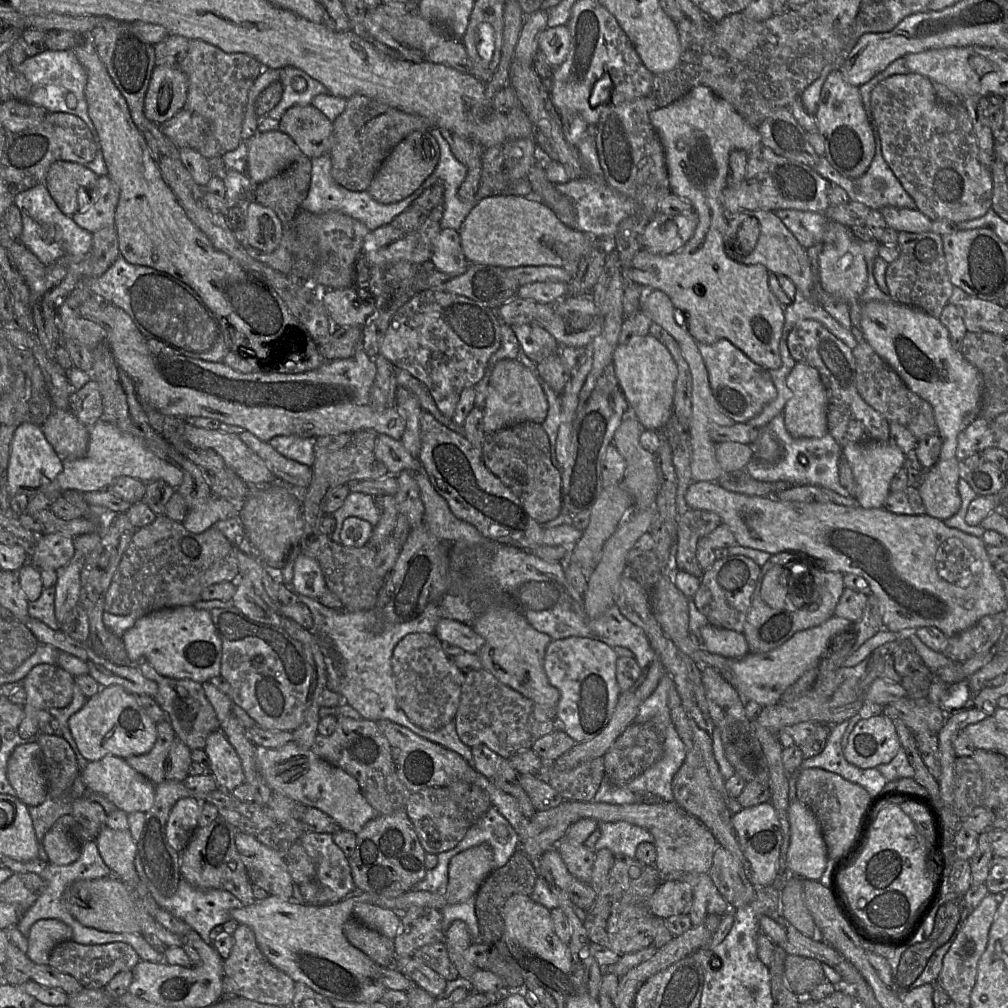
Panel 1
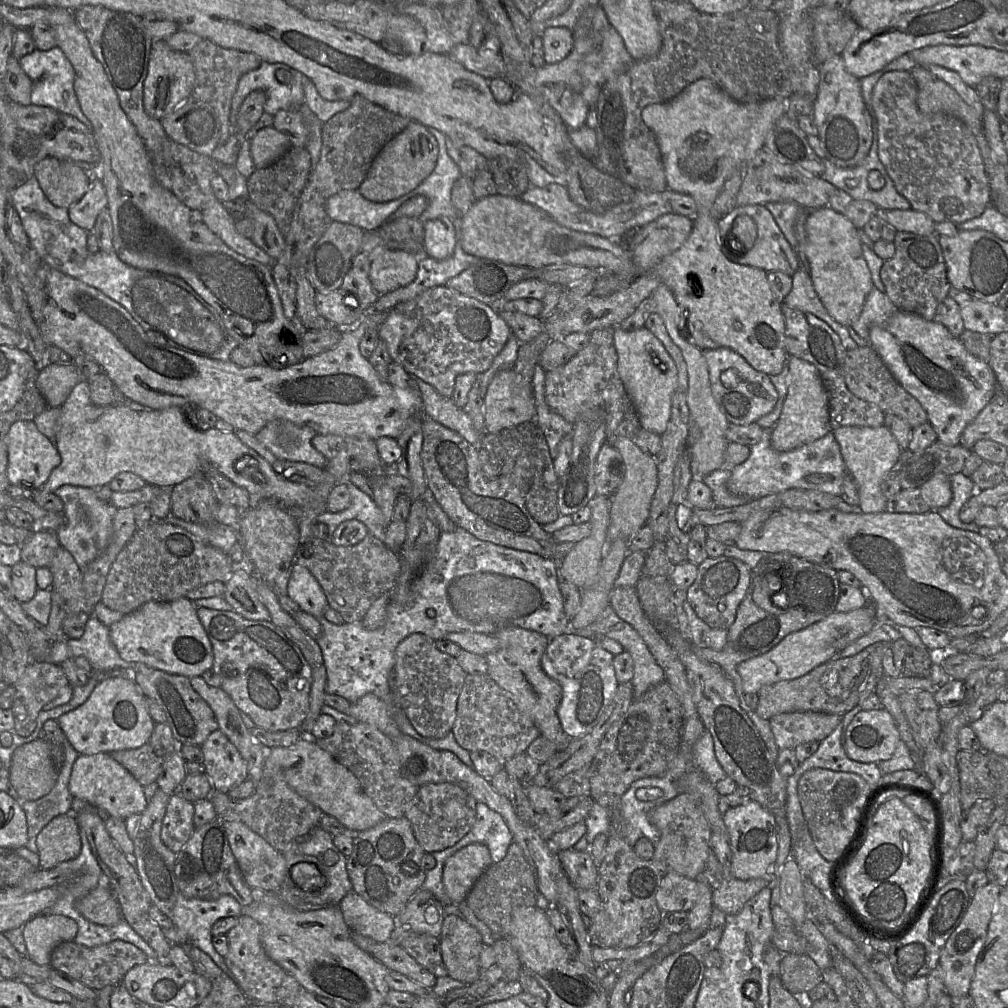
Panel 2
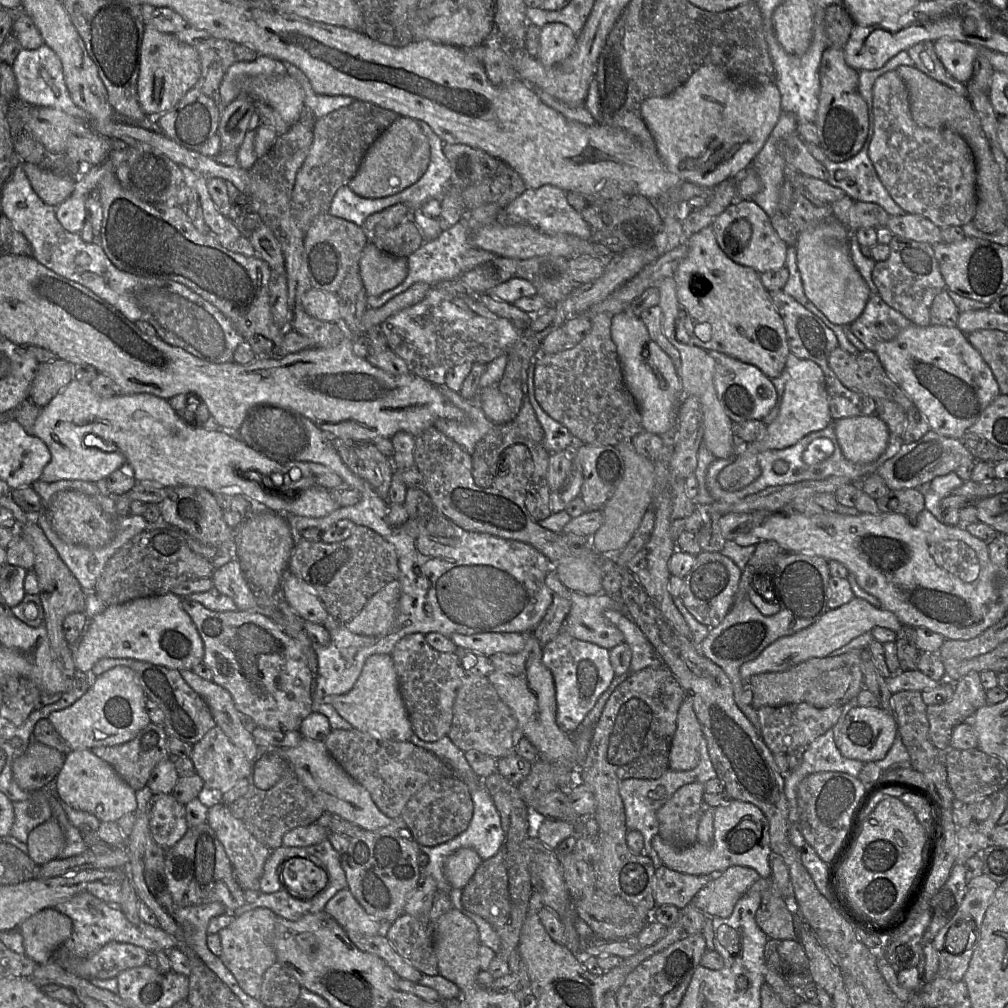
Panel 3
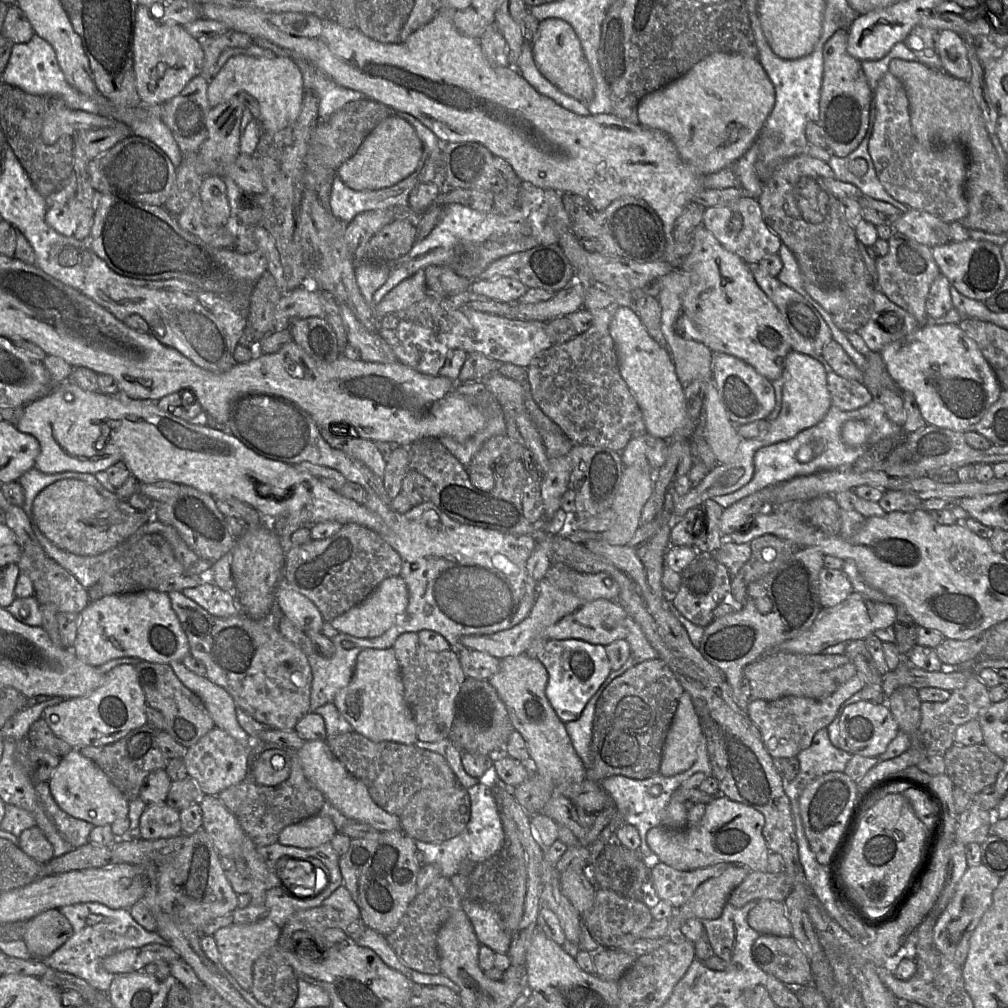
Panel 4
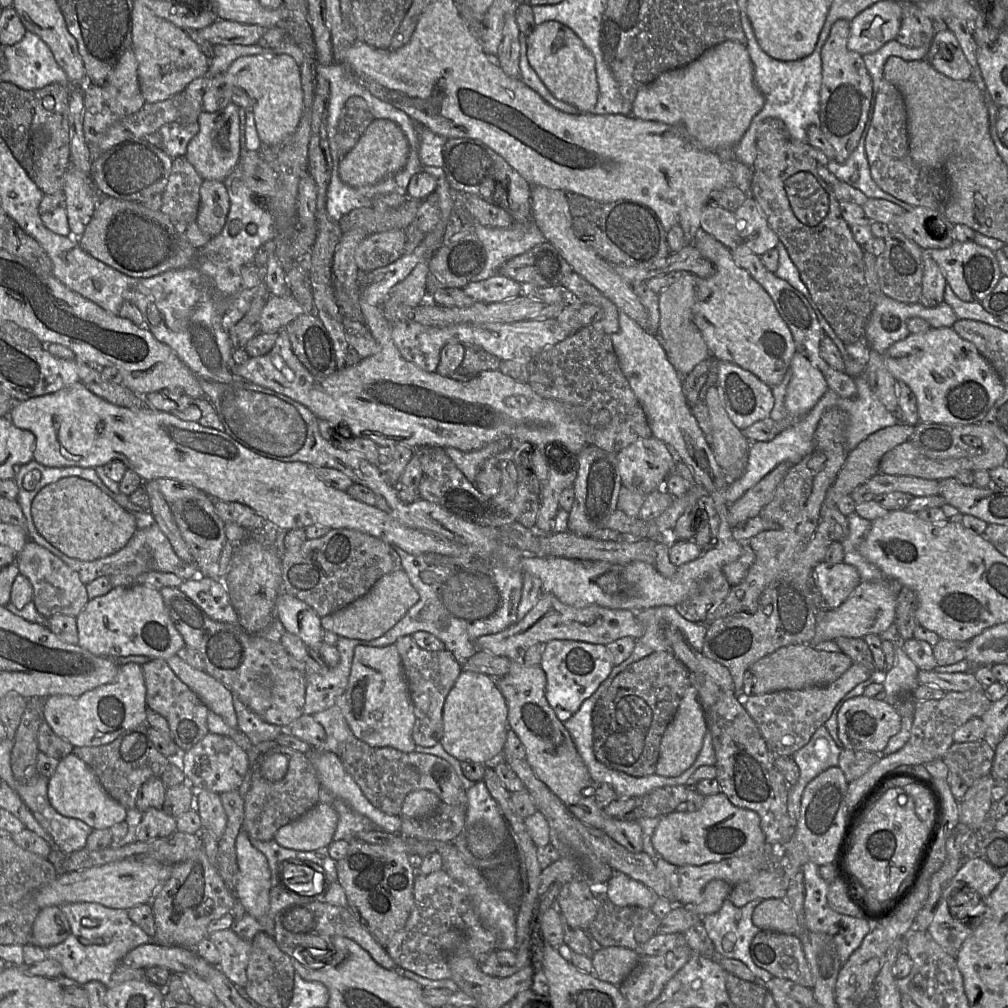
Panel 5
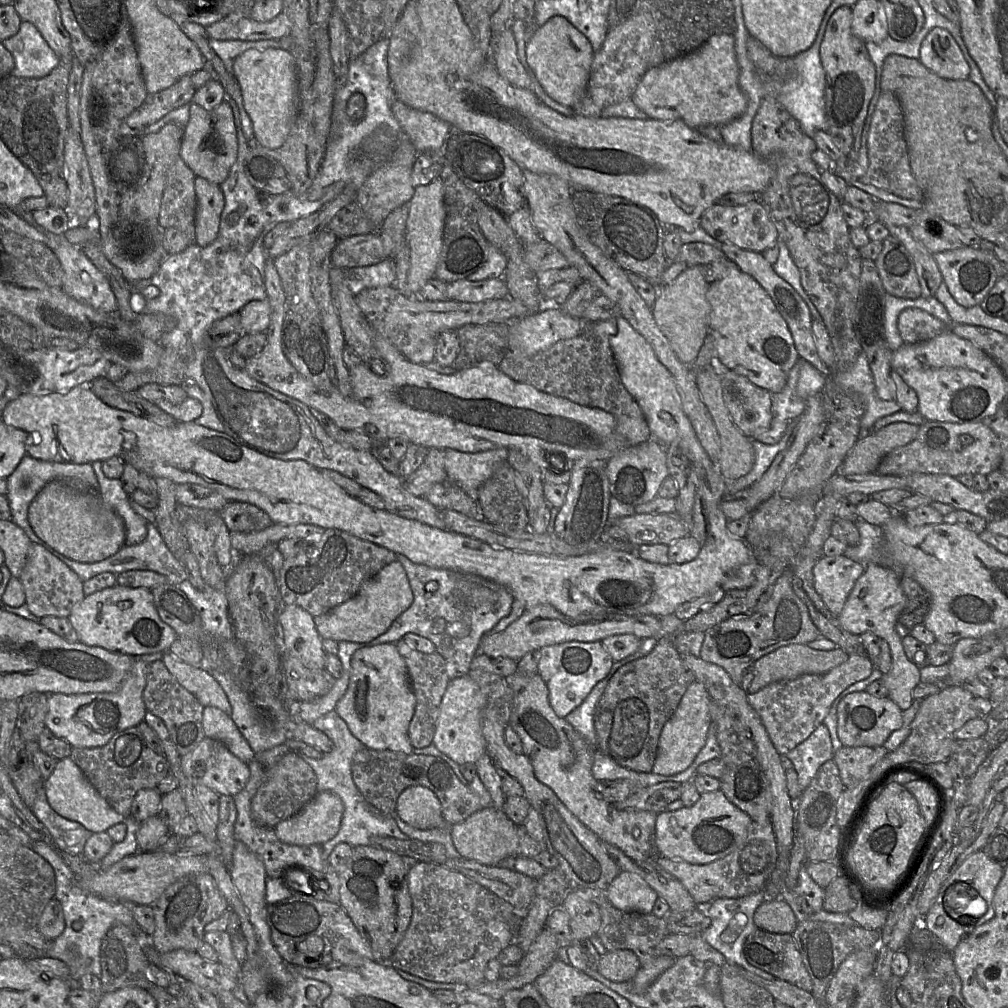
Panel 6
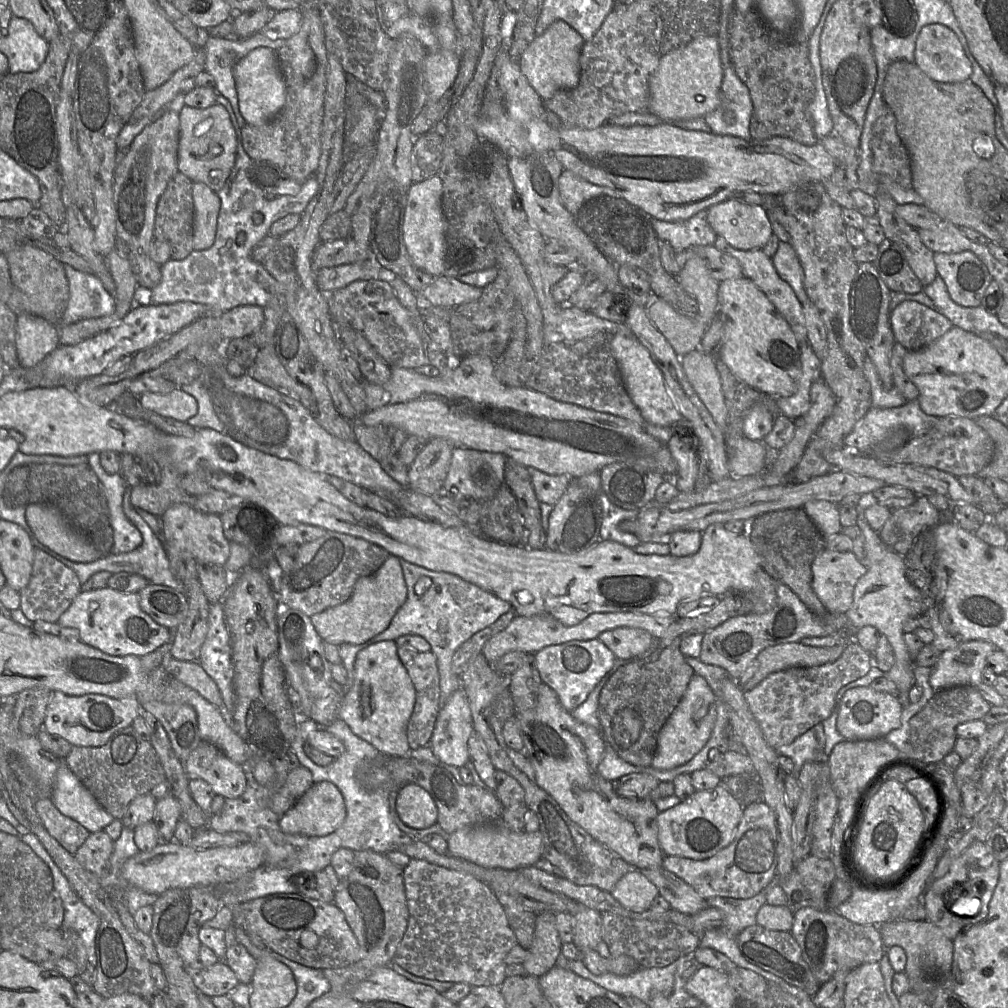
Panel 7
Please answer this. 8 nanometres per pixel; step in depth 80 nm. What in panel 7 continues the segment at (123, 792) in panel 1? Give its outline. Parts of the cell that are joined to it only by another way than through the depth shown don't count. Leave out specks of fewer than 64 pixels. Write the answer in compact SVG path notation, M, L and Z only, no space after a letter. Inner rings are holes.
M61 759L50 800L63 815L81 824L88 832L104 831L115 819L96 801Z

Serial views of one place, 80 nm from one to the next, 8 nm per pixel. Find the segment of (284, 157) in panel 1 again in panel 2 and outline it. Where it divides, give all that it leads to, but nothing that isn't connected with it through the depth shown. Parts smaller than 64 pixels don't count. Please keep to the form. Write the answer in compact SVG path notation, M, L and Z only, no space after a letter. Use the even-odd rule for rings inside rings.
M273 127L258 130L250 139L250 152L255 169L273 164L291 147L288 137Z

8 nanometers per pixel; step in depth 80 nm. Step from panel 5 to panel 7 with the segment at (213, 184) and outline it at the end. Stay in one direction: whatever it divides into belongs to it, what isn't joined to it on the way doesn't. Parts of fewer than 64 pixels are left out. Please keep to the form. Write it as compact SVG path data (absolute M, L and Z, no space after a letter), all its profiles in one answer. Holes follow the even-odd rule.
M193 182L192 197L194 203L193 249L206 250L215 241L221 201L218 193L203 182Z

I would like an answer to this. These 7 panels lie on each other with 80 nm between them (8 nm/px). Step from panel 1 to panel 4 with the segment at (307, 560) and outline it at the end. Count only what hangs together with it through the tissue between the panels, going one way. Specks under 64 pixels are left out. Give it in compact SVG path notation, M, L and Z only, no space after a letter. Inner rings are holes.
M281 579L276 592L280 609L297 628L304 632L322 632L325 622L316 605L304 595L293 590Z

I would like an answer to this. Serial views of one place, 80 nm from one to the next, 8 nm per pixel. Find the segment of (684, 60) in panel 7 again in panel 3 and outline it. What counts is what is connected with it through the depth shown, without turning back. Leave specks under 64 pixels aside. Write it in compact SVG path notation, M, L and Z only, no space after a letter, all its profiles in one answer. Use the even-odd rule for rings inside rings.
M716 65L702 66L670 95L648 98L641 105L641 116L666 168L682 182L706 188L740 177L782 113L781 94L773 81L742 84Z

